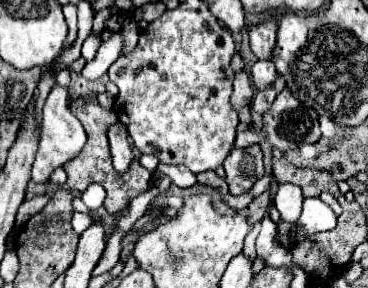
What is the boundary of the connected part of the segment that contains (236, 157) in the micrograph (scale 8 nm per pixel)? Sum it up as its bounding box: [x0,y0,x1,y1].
[223,145,263,195]

